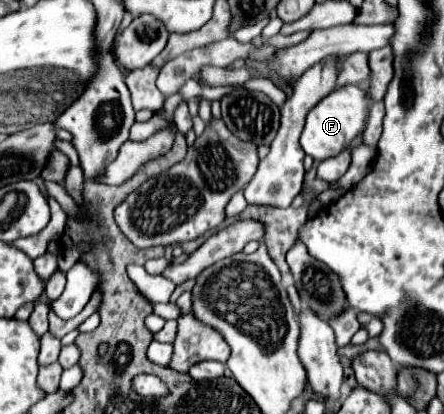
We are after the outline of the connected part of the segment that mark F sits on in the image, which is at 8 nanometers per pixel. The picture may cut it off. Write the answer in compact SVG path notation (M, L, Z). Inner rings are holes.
M358 85L338 87L330 95L326 95L322 101L318 101L310 109L302 137L300 137L300 145L302 145L304 153L316 161L322 161L322 159L338 155L338 151L348 147L350 141L358 133L364 131L364 125L368 119L368 101L370 99L366 99L366 93Z

